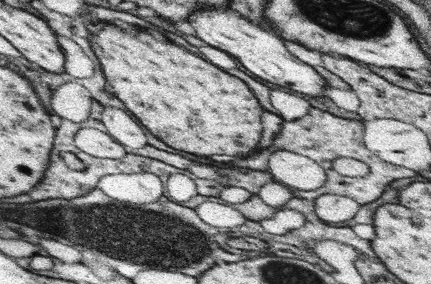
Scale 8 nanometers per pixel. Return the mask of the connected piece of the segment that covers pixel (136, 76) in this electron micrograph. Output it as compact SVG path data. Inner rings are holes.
M104 24L102 30L94 32L90 44L114 94L140 124L152 134L170 134L160 136L162 142L171 146L182 142L186 146L176 146L176 149L206 157L250 154L258 146L262 108L240 78L226 74L172 42L156 40L146 32L128 34L114 24Z

